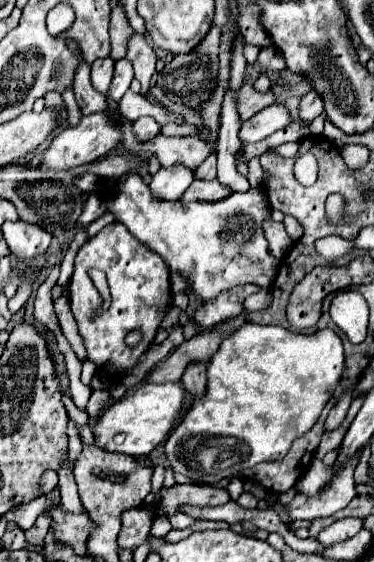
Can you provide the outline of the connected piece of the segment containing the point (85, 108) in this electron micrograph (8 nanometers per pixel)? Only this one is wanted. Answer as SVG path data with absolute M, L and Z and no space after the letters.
M79 61L77 69L75 69L73 91L75 91L75 99L77 99L77 105L81 107L83 115L107 109L105 97L91 87L91 81L89 81L89 63L85 63L85 61Z

